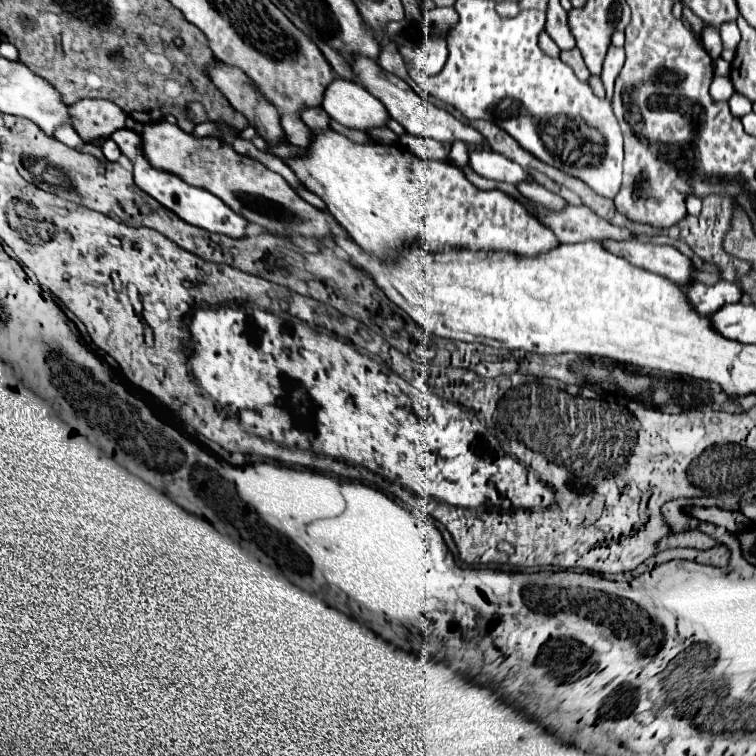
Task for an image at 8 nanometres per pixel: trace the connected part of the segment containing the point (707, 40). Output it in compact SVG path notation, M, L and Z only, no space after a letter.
M704 24L704 26L702 26L702 42L704 42L706 52L708 52L712 58L720 56L720 52L722 52L722 40L720 40L718 30L716 30L712 24Z

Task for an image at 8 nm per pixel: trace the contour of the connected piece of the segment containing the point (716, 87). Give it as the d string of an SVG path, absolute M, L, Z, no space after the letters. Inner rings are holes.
M716 76L710 86L710 94L714 100L728 100L734 94L734 86L732 86L730 76Z

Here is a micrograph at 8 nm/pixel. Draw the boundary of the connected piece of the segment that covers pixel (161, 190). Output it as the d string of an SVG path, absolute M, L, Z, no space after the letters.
M123 128L114 132L110 138L121 147L122 154L134 162L134 182L138 184L138 188L142 188L146 194L154 196L162 206L176 212L182 220L186 220L186 222L190 222L190 224L194 224L198 228L204 228L208 232L226 234L226 236L232 236L232 238L242 238L244 236L246 220L242 216L238 216L236 212L232 212L220 198L216 198L214 194L210 194L204 188L196 188L196 186L190 186L190 184L182 182L174 174L152 168L142 156L142 142L139 134Z

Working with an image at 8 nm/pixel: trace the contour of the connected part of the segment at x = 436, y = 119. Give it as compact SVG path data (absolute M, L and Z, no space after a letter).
M352 58L350 62L354 62L354 72L358 72L358 84L362 84L368 92L374 92L374 96L378 96L378 100L382 100L382 104L386 104L386 110L390 112L390 118L400 122L406 128L408 134L438 140L444 148L450 148L458 140L468 144L470 148L486 148L486 140L478 134L478 130L474 130L468 124L462 124L460 120L456 120L446 110L424 102L404 80L400 80L398 76L394 76L394 74L386 72L384 68L380 68L376 64L376 60L354 60Z

